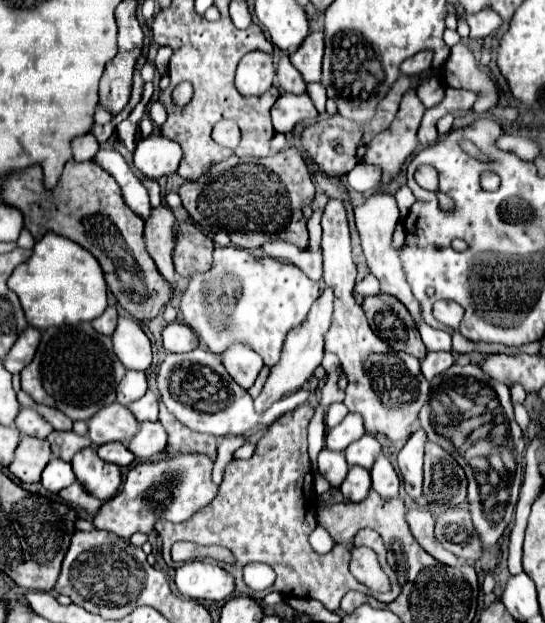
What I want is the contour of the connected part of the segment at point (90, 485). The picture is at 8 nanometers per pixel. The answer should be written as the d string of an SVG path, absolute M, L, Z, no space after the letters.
M93 447L79 451L73 457L71 465L73 465L77 481L93 497L107 501L117 493L117 489L121 485L119 467L113 467L113 463L105 463L103 459L97 459L97 451Z

